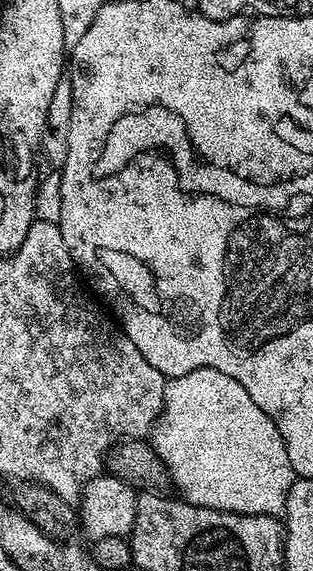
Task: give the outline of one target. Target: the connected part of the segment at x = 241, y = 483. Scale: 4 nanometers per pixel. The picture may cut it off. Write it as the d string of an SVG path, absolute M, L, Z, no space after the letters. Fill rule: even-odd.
M194 369L180 377L170 378L163 400L161 419L155 422L155 428L150 434L149 441L154 445L159 458L165 463L171 476L171 485L174 488L179 488L178 496L190 505L200 505L206 509L220 509L226 513L244 513L245 515L279 515L287 508L287 496L297 478L289 463L289 451L285 451L281 431L273 423L273 419L269 419L269 415L265 415L265 411L261 411L261 407L257 407L257 403L253 403L253 399L249 399L249 391L245 391L245 387L241 387L241 383L237 383L237 379L233 379L221 371Z

